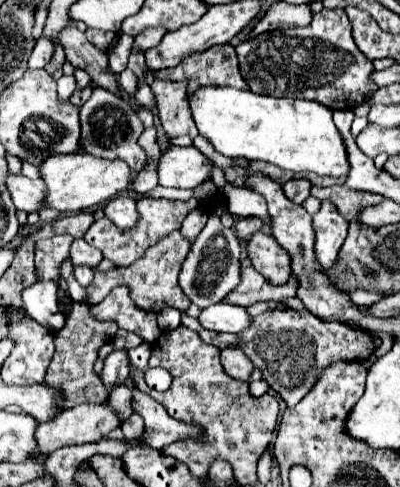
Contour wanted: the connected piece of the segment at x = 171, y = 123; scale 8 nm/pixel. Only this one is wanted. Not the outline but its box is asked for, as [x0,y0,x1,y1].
[145,69,197,137]

